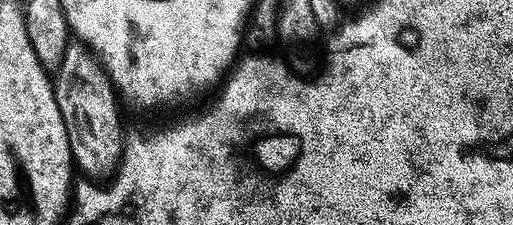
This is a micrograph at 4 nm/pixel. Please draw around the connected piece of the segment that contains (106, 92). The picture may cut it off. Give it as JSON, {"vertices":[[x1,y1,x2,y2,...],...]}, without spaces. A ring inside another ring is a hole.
{"vertices":[[70,44,56,74,53,90,67,127,76,168,80,172,82,169,84,176,94,183,105,183,116,178,121,162,125,160,127,136,121,126,119,94,106,76,97,54,83,44]]}

